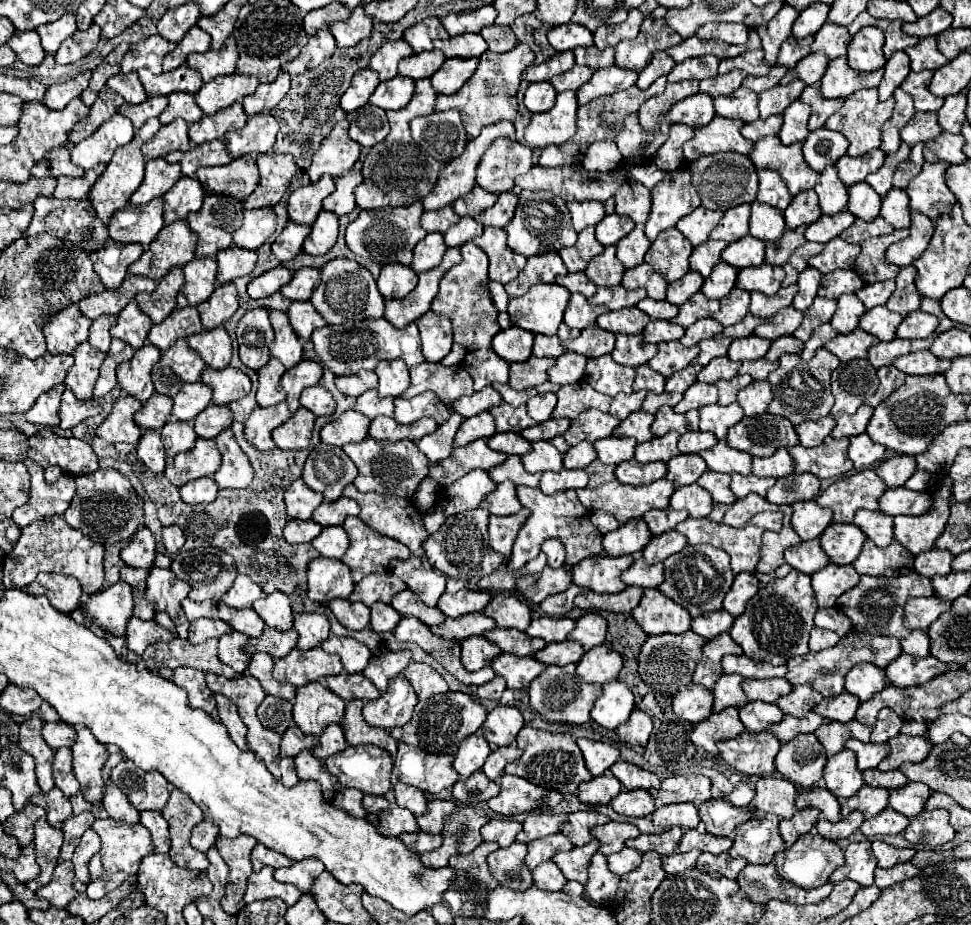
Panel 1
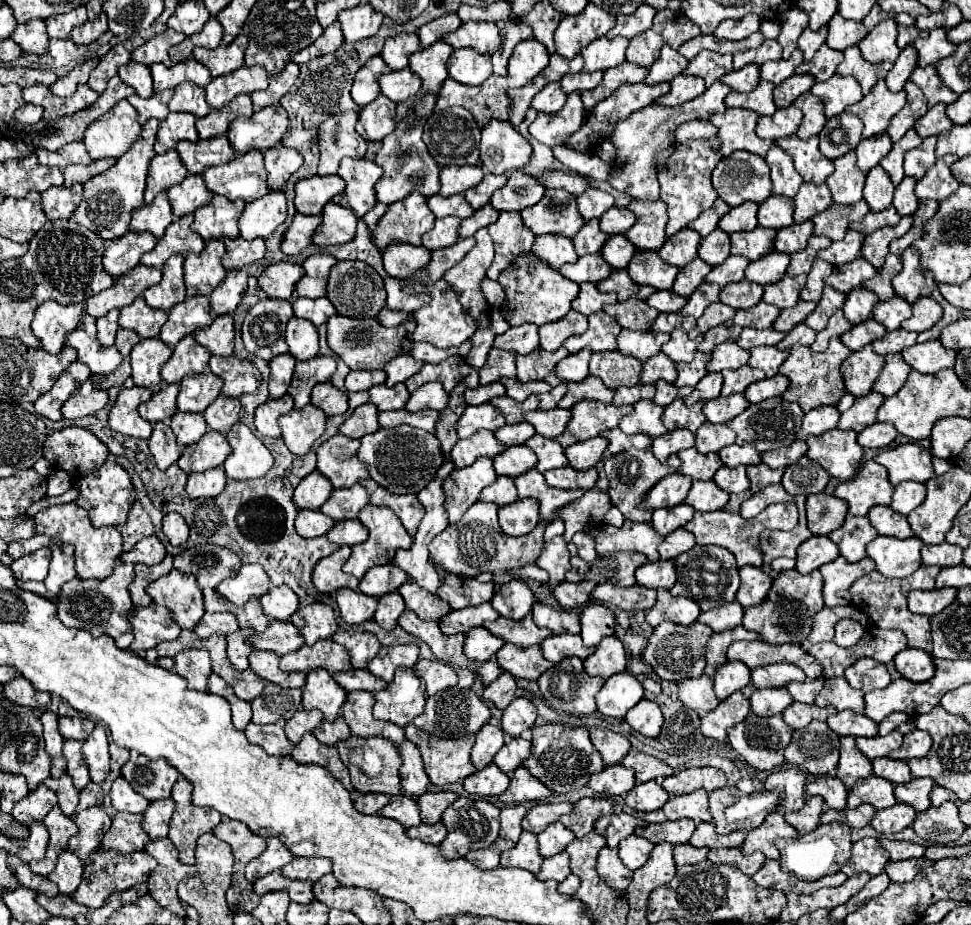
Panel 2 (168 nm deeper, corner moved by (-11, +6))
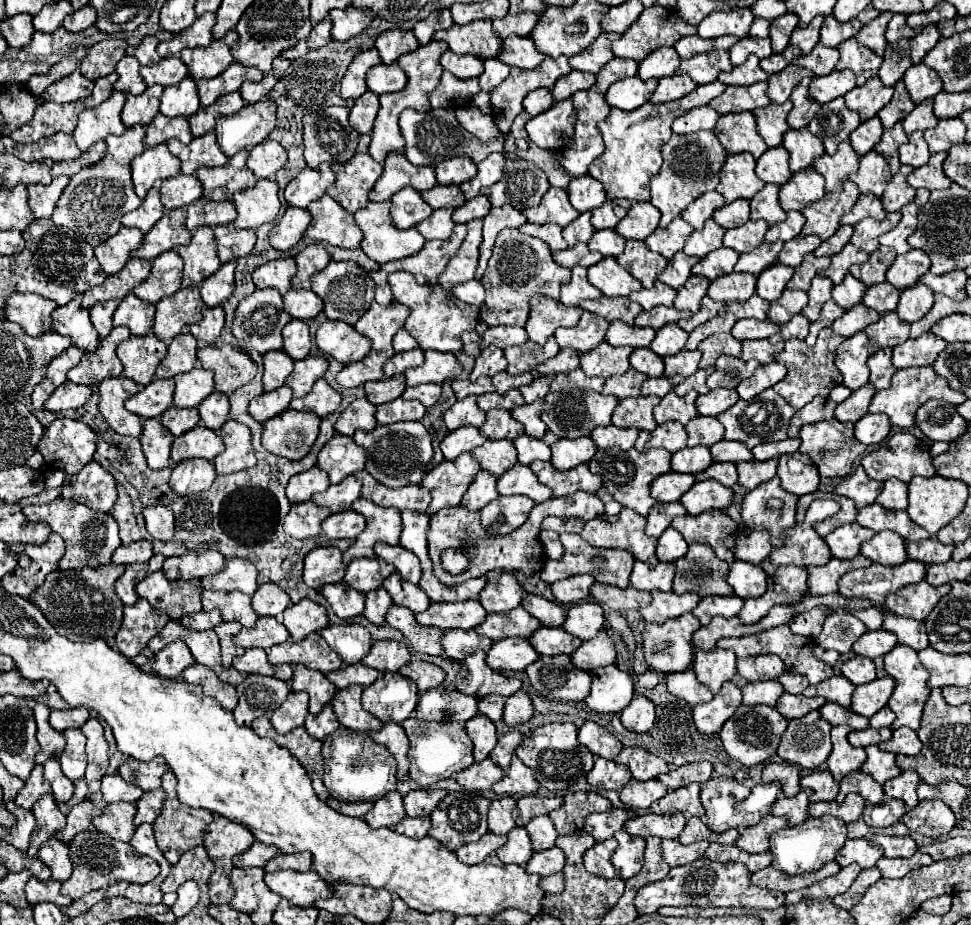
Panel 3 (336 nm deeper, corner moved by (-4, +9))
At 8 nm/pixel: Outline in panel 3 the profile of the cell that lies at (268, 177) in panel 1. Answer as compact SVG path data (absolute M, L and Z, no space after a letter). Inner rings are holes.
M264 140L258 144L248 156L248 168L254 172L256 178L272 180L278 170L282 170L288 162L286 150L272 140Z

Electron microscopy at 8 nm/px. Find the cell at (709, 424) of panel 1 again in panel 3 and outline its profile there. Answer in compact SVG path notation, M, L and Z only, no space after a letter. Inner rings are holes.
M716 388L710 390L704 396L698 396L696 400L696 410L702 416L718 416L724 410L728 410L730 406L734 406L740 400L736 390L728 390L728 388Z

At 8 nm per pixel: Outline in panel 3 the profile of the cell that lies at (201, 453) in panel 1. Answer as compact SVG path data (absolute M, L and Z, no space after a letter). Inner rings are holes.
M196 426L196 428L188 430L186 434L174 438L172 460L174 462L182 462L186 458L208 458L208 460L212 460L222 450L224 450L224 442L214 430Z

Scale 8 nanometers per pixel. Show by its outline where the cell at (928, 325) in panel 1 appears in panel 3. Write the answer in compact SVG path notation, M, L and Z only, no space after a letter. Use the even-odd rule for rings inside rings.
M916 284L912 288L902 290L896 314L898 314L900 320L912 324L912 322L920 320L922 316L926 316L930 312L932 300L934 300L934 296L932 296L930 288L922 286L922 284Z

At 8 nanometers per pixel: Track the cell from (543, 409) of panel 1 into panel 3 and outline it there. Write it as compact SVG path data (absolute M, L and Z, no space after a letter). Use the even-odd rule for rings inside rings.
M542 376L542 378L536 378L536 380L534 380L532 384L528 384L528 386L522 386L520 392L522 392L526 404L532 404L532 402L536 402L536 400L542 400L542 398L548 394L548 386L550 386L552 380L554 380L552 376Z

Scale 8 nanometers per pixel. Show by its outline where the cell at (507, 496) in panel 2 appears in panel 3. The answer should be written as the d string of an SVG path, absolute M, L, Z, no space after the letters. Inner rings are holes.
M482 470L482 472L478 472L478 476L474 478L474 484L470 484L468 492L464 494L462 506L470 508L470 510L480 510L484 504L496 500L498 496L500 494L496 490L496 478L490 472Z

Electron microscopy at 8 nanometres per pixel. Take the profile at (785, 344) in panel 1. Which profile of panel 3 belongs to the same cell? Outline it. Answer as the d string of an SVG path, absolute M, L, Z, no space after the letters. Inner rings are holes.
M798 314L798 316L792 316L790 322L782 324L780 326L780 332L770 336L770 344L778 344L778 342L784 342L788 338L798 338L798 340L804 340L808 336L808 328L810 328L810 322L806 320L806 316Z

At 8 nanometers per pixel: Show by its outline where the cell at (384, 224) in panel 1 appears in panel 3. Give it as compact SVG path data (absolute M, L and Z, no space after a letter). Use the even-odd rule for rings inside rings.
M406 186L396 192L390 202L390 218L398 230L408 230L432 214L432 208L420 198L420 192L412 186Z

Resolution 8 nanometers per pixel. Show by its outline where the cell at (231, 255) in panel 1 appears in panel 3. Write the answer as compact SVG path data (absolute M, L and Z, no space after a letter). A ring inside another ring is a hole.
M224 224L218 226L214 232L222 264L238 260L240 256L248 256L256 244L254 230L234 230L232 224Z

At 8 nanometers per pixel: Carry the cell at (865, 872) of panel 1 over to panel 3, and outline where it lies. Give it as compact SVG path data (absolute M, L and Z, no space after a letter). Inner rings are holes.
M858 838L858 840L846 840L846 844L842 846L842 850L836 856L836 862L840 866L848 866L848 864L856 862L860 868L874 868L876 860L882 856L884 856L884 852L878 844L874 844L866 838Z

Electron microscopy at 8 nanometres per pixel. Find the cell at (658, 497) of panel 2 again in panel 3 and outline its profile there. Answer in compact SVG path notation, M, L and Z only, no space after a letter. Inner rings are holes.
M666 472L658 476L652 482L652 498L658 502L676 502L680 496L694 484L692 474L676 474L676 472Z

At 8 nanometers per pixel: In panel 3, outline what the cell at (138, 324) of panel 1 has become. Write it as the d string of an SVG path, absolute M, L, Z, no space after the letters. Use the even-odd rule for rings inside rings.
M128 294L114 312L114 326L126 326L132 336L146 336L154 324L156 306Z

